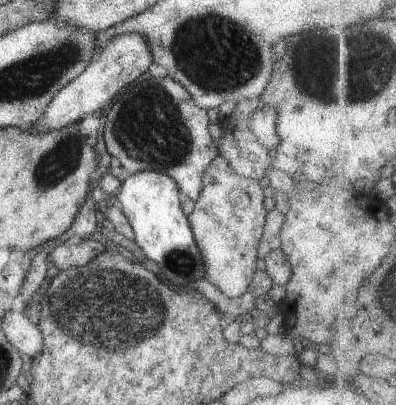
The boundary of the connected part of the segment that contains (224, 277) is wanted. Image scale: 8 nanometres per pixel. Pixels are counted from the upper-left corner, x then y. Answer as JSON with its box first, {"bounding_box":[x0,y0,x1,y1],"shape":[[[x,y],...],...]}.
{"bounding_box":[187,153,267,298],"shape":[[[226,153],[212,158],[202,174],[199,198],[196,199],[192,212],[187,215],[187,220],[194,241],[202,255],[204,278],[215,285],[226,297],[235,298],[246,293],[252,274],[256,270],[257,245],[265,224],[267,211],[262,204],[264,197],[258,181],[234,173],[229,163],[230,159]]]}

